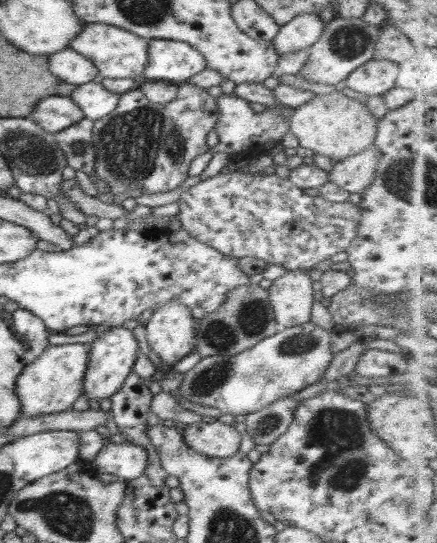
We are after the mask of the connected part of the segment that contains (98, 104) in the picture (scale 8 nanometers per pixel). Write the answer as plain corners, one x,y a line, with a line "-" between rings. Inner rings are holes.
89,82
79,85
76,90
71,92
70,97
77,103
77,106
82,108
85,118
96,121
115,110
120,95
105,90
101,84

